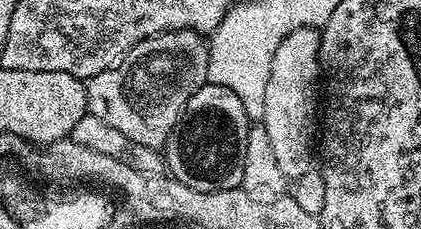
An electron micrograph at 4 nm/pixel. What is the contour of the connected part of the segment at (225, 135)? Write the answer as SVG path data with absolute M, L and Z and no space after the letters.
M204 84L200 90L193 92L179 117L179 123L173 128L165 147L165 166L170 176L189 188L201 192L217 192L221 189L242 187L245 176L245 144L251 131L252 123L245 112L245 104L237 100L229 88Z

